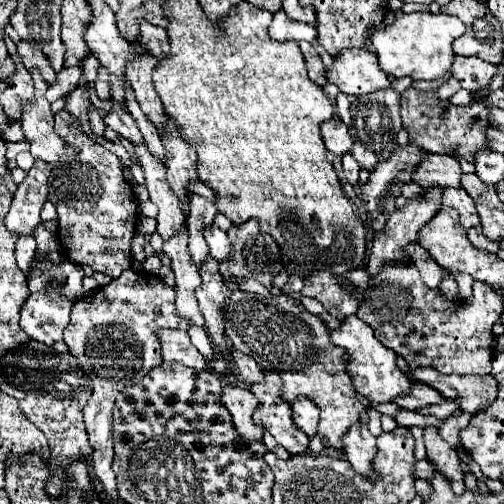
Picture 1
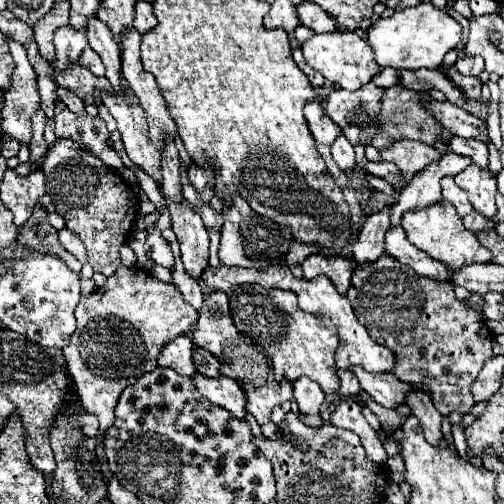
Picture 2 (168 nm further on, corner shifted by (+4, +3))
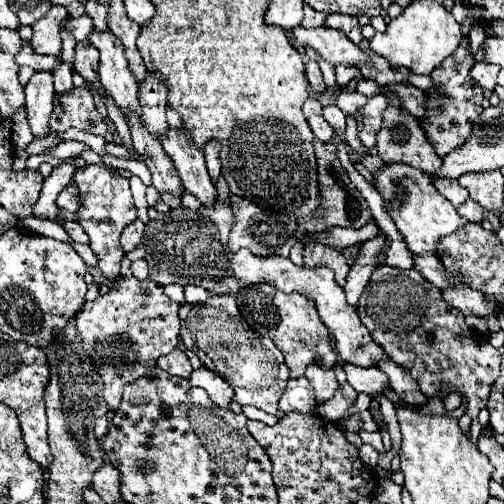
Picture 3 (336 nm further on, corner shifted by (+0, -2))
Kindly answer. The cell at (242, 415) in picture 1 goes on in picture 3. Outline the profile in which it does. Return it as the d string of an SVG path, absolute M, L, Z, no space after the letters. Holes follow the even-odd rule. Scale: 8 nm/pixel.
M194 369L192 375L190 375L190 383L194 387L202 387L208 391L210 399L218 405L218 407L228 407L228 403L232 401L234 397L234 391L232 387L220 377L216 375L214 371L208 371L208 369Z

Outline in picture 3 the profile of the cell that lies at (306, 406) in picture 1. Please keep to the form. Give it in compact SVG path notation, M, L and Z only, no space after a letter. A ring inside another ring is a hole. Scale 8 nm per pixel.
M316 363L306 367L306 377L308 377L308 381L312 383L312 387L316 391L316 399L318 401L330 399L334 395L336 387L338 387L334 369L324 369L324 367L318 367Z

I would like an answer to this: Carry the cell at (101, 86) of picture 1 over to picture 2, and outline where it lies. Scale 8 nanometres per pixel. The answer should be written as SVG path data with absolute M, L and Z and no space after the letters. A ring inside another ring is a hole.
M86 48L86 50L82 52L82 56L80 56L80 64L82 64L84 68L88 68L94 76L104 76L104 72L106 72L106 68L104 68L100 56L98 56L92 48Z

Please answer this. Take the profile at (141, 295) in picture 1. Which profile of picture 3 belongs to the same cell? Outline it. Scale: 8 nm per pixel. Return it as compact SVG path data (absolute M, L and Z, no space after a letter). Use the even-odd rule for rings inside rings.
M120 277L116 283L118 287L108 295L86 301L80 317L76 317L76 329L84 339L82 347L90 353L104 379L104 399L110 411L118 409L124 385L154 369L158 357L178 345L180 333L180 305L172 301L160 285L134 277Z

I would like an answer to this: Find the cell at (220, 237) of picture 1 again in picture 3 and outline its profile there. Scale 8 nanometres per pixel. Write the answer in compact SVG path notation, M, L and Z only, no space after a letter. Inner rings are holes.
M182 127L168 129L160 137L160 143L164 151L172 157L186 191L196 195L204 205L212 205L216 199L216 187L208 177L204 153L198 147L194 147L194 143L190 143L190 135L186 135Z

